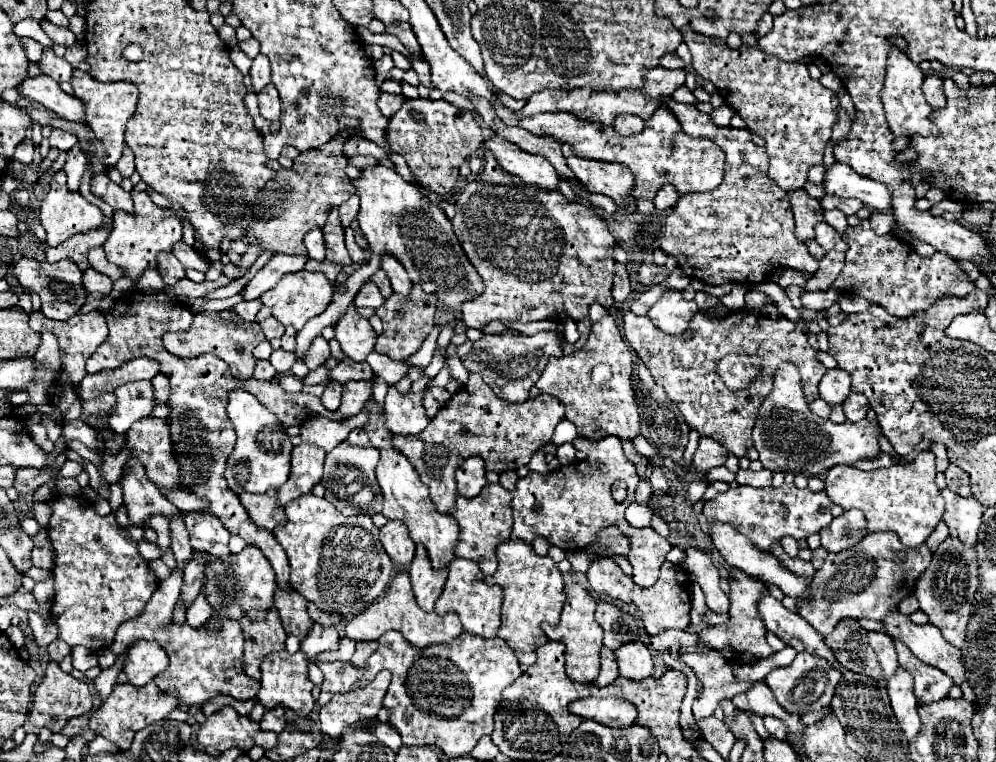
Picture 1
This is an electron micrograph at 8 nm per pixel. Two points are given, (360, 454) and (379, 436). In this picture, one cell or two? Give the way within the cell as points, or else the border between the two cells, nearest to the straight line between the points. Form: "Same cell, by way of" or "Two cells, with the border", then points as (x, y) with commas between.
Two cells, with the border (362, 428), (369, 437), (370, 445), (380, 452), (375, 474), (384, 496), (382, 512)

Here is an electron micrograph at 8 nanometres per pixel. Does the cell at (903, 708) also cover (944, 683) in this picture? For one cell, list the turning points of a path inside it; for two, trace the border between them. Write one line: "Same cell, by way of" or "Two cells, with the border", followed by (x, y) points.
Two cells, with the border (899, 666), (902, 666), (904, 669), (906, 669), (906, 671), (909, 671), (912, 674), (915, 683), (914, 693), (919, 703)

